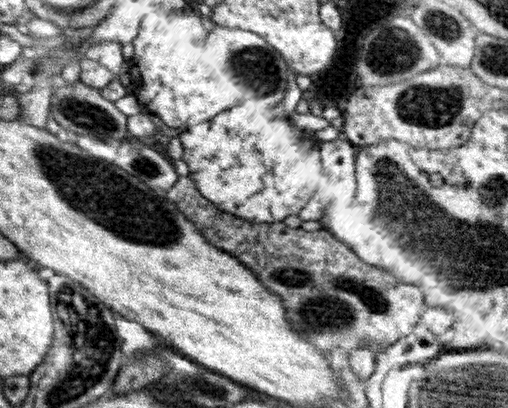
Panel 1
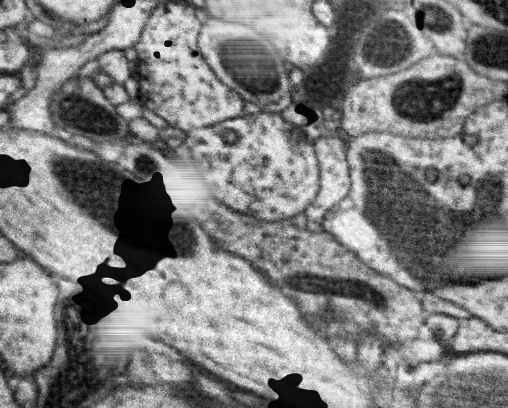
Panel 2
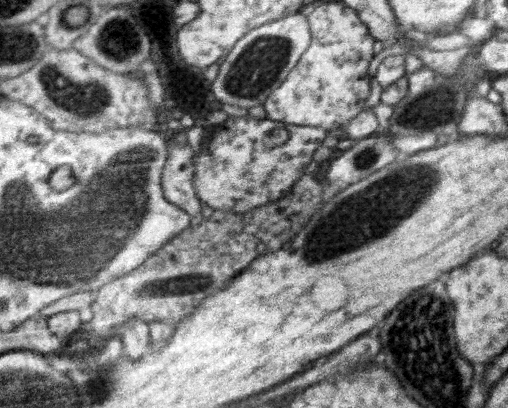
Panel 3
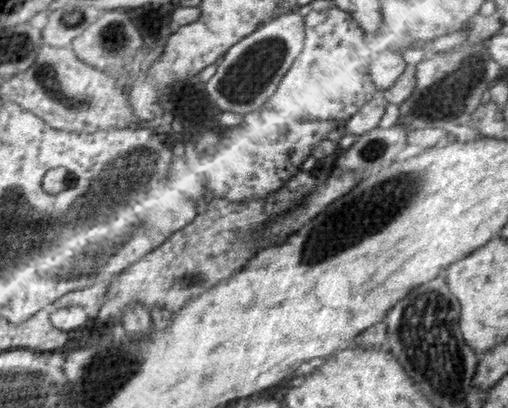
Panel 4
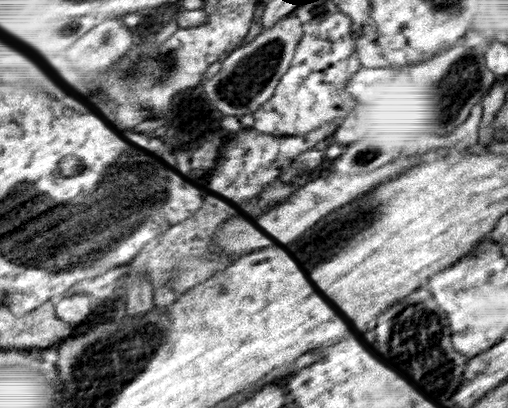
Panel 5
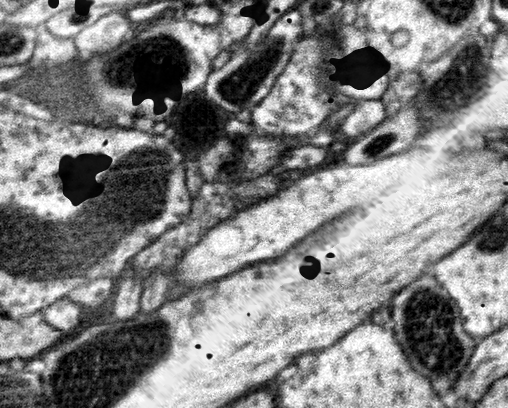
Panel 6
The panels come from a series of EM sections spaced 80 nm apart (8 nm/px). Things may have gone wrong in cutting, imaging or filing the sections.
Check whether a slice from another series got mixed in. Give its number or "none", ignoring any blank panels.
none

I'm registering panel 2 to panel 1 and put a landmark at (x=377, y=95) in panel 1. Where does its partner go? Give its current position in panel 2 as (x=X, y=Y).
(x=371, y=91)

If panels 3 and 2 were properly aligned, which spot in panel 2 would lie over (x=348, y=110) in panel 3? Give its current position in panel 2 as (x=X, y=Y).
(x=159, y=110)

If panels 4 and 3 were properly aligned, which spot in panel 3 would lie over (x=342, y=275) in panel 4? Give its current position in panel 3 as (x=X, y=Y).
(x=338, y=278)

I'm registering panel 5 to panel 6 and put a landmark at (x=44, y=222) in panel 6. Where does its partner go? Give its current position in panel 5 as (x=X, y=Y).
(x=56, y=207)

